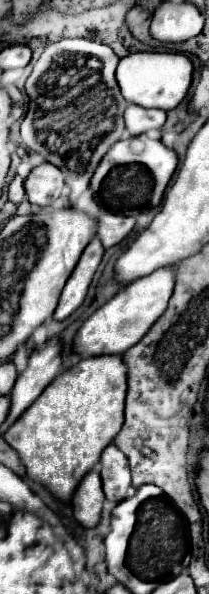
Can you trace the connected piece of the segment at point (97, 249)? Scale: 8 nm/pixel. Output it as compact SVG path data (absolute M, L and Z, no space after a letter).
M95 236L87 244L87 248L83 250L73 274L69 276L69 280L67 280L67 284L63 288L63 294L59 298L59 306L57 306L55 314L53 314L55 320L65 320L67 316L71 316L83 304L83 300L87 296L87 288L89 288L89 284L93 280L93 274L95 274L99 262L103 258L103 252L105 250L103 250L99 238Z

